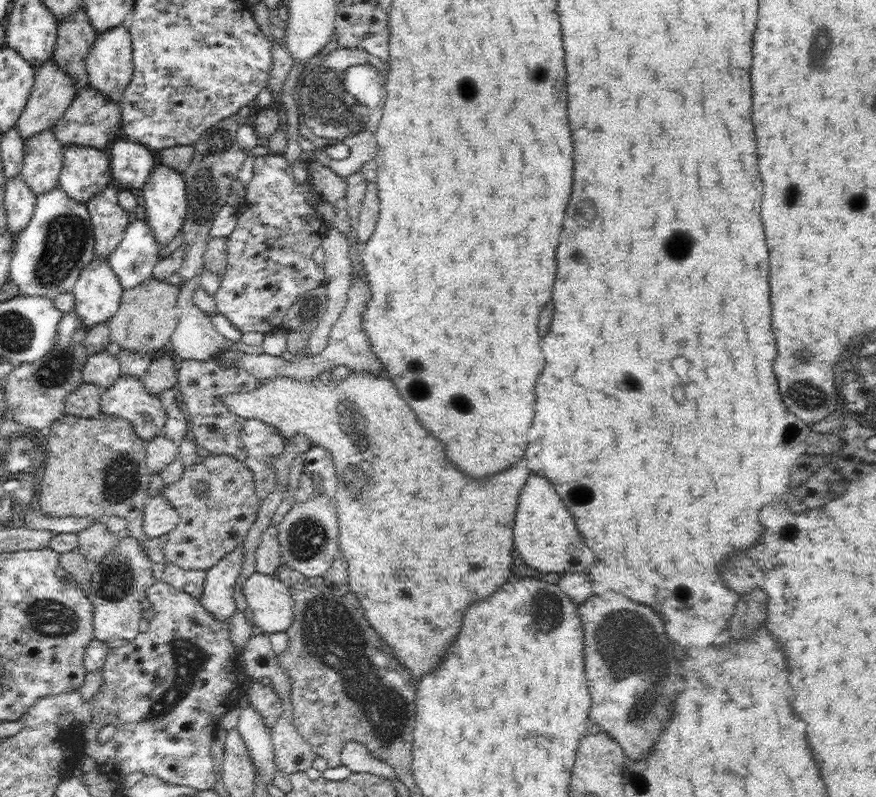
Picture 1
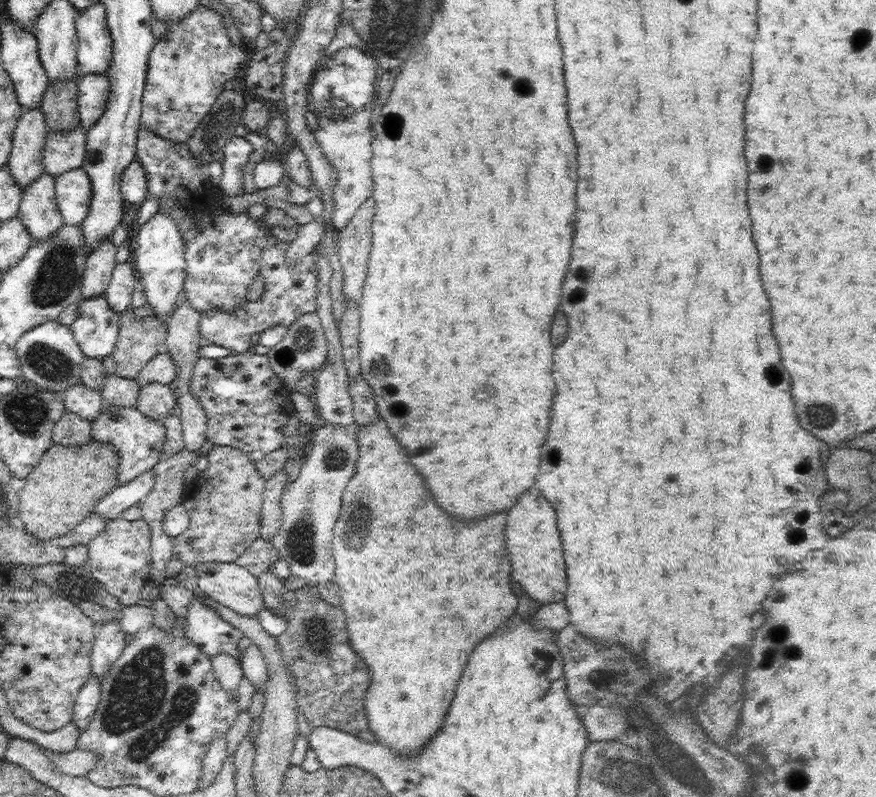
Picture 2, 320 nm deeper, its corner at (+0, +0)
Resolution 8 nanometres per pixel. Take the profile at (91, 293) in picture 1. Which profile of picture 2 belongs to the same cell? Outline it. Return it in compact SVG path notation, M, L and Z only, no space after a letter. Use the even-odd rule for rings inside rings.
M103 294L82 299L79 302L76 318L69 327L86 356L103 359L115 351L119 335L119 313L112 310Z

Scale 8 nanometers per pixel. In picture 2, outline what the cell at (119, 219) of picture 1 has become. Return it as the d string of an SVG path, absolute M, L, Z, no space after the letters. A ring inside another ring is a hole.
M105 238L97 244L85 262L80 301L93 296L100 296L105 292L111 281L115 269L117 246L111 241L112 238Z

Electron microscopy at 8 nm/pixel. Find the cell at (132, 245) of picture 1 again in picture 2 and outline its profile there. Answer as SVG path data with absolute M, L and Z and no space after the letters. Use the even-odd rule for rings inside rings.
M132 259L115 266L111 281L103 293L114 312L124 312L131 306L131 298L137 280L138 274L134 269Z

